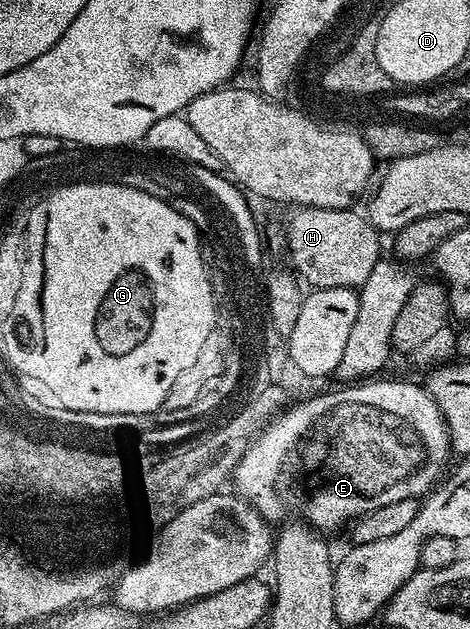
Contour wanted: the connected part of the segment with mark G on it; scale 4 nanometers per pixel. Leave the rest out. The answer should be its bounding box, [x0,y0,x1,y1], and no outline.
[28,182,218,415]

